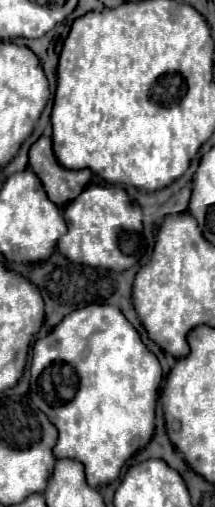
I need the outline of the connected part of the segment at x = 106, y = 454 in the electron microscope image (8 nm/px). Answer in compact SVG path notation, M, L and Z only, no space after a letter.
M88 304L84 308L76 308L74 312L66 314L48 336L36 340L32 348L30 398L58 428L54 456L82 462L86 470L86 482L92 488L116 480L124 462L152 439L160 382L162 368L158 358L148 350L120 308L110 304Z

